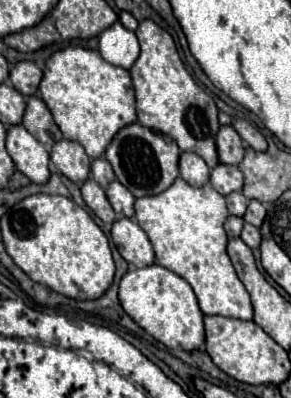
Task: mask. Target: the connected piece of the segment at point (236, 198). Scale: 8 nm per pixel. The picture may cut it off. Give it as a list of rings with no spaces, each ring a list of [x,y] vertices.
[[[232,192],[232,194],[226,196],[228,212],[234,214],[234,216],[244,216],[244,212],[246,212],[246,204],[248,204],[248,198],[246,198],[242,192]]]

